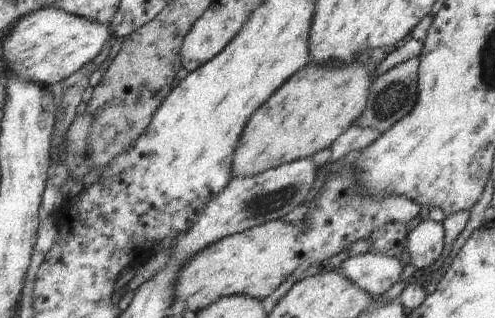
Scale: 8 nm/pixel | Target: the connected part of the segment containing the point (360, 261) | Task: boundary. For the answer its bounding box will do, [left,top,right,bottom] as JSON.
[339,252,407,298]

